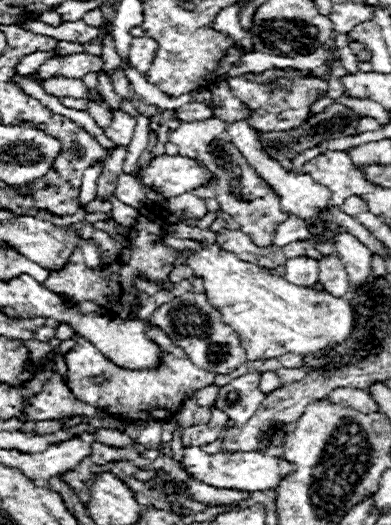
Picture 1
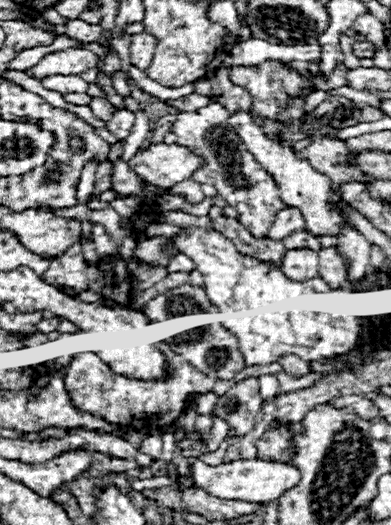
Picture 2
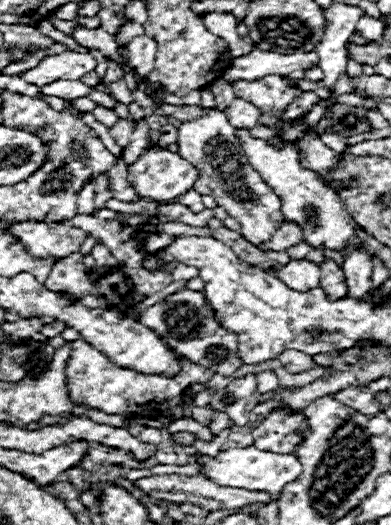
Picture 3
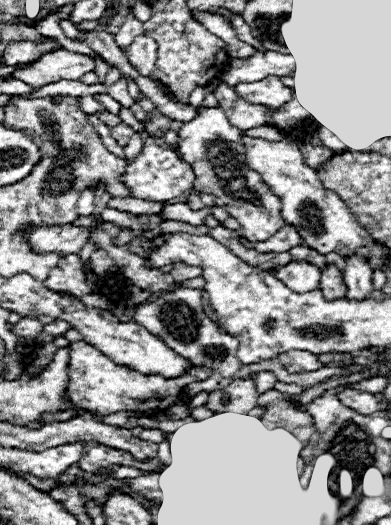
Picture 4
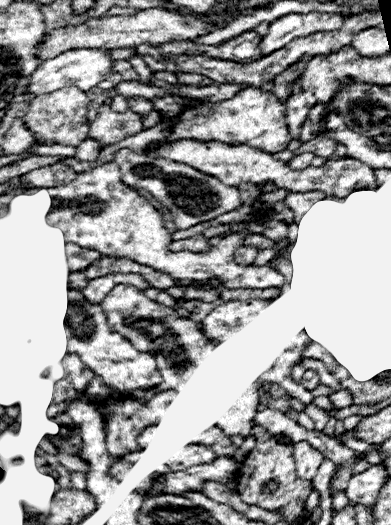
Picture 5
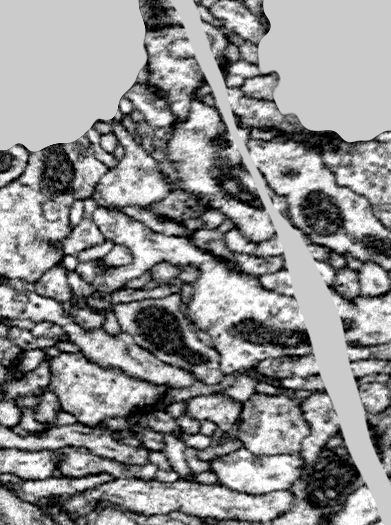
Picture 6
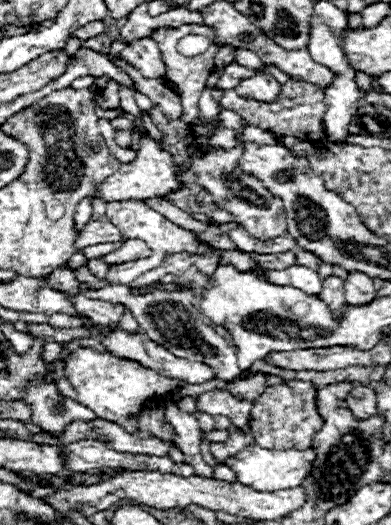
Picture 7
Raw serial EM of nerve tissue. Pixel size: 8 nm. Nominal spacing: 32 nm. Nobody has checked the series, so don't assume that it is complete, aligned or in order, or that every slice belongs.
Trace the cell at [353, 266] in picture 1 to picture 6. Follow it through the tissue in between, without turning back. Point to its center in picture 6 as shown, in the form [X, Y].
[374, 281]

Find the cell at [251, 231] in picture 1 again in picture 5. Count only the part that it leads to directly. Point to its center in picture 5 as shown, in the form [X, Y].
[184, 360]

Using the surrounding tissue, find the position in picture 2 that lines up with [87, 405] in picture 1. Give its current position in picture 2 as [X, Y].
[88, 414]

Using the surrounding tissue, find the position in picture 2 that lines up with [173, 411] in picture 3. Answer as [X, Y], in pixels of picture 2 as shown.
[174, 420]

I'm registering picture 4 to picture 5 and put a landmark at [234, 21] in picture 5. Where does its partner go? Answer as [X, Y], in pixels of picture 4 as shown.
[98, 485]

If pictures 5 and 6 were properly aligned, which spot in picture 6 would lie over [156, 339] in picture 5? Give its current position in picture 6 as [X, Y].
[234, 178]

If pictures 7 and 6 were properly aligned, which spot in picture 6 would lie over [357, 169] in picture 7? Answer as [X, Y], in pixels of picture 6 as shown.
[374, 162]

